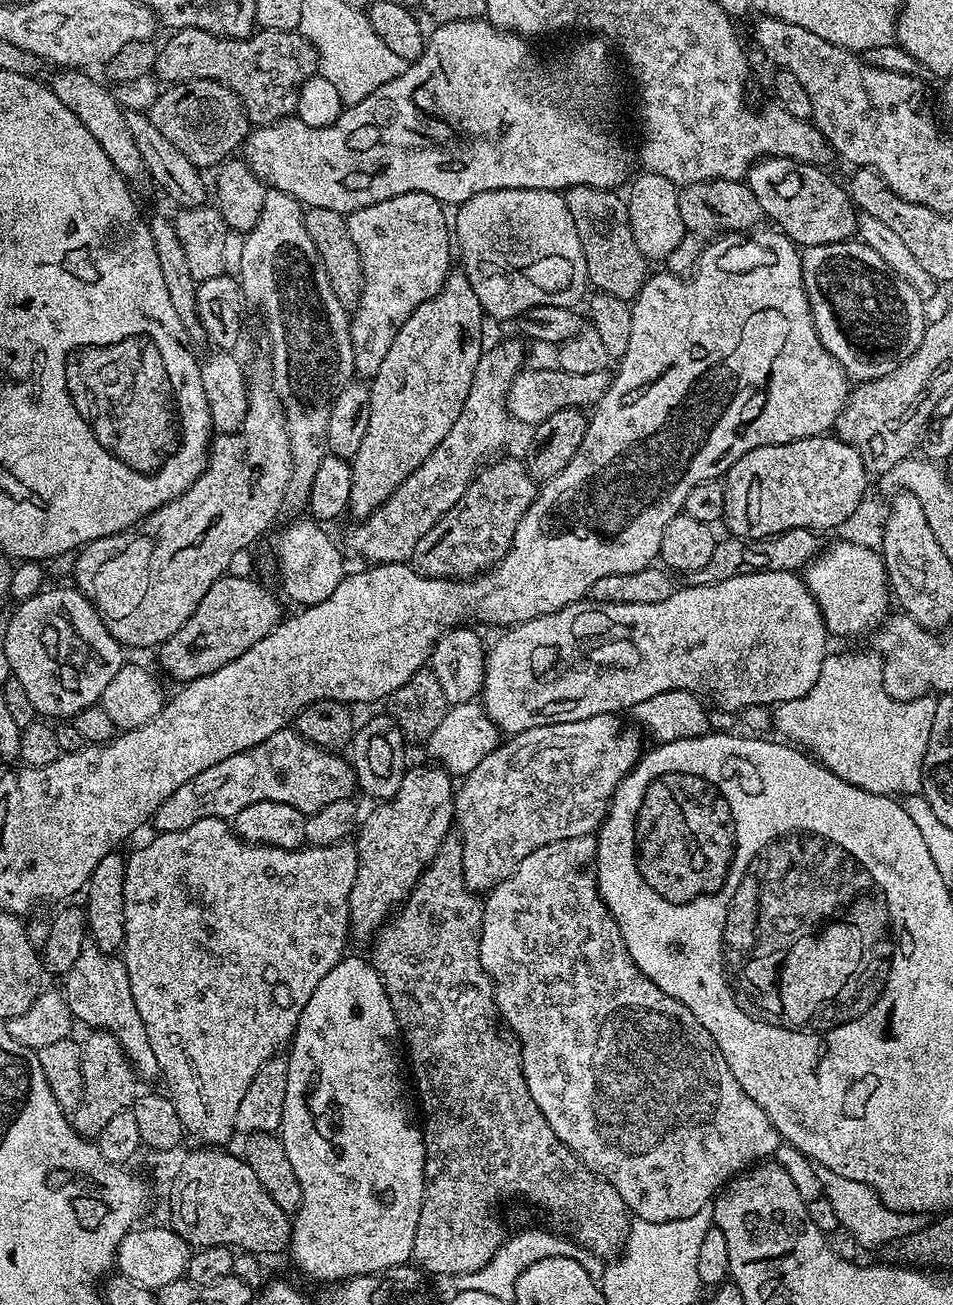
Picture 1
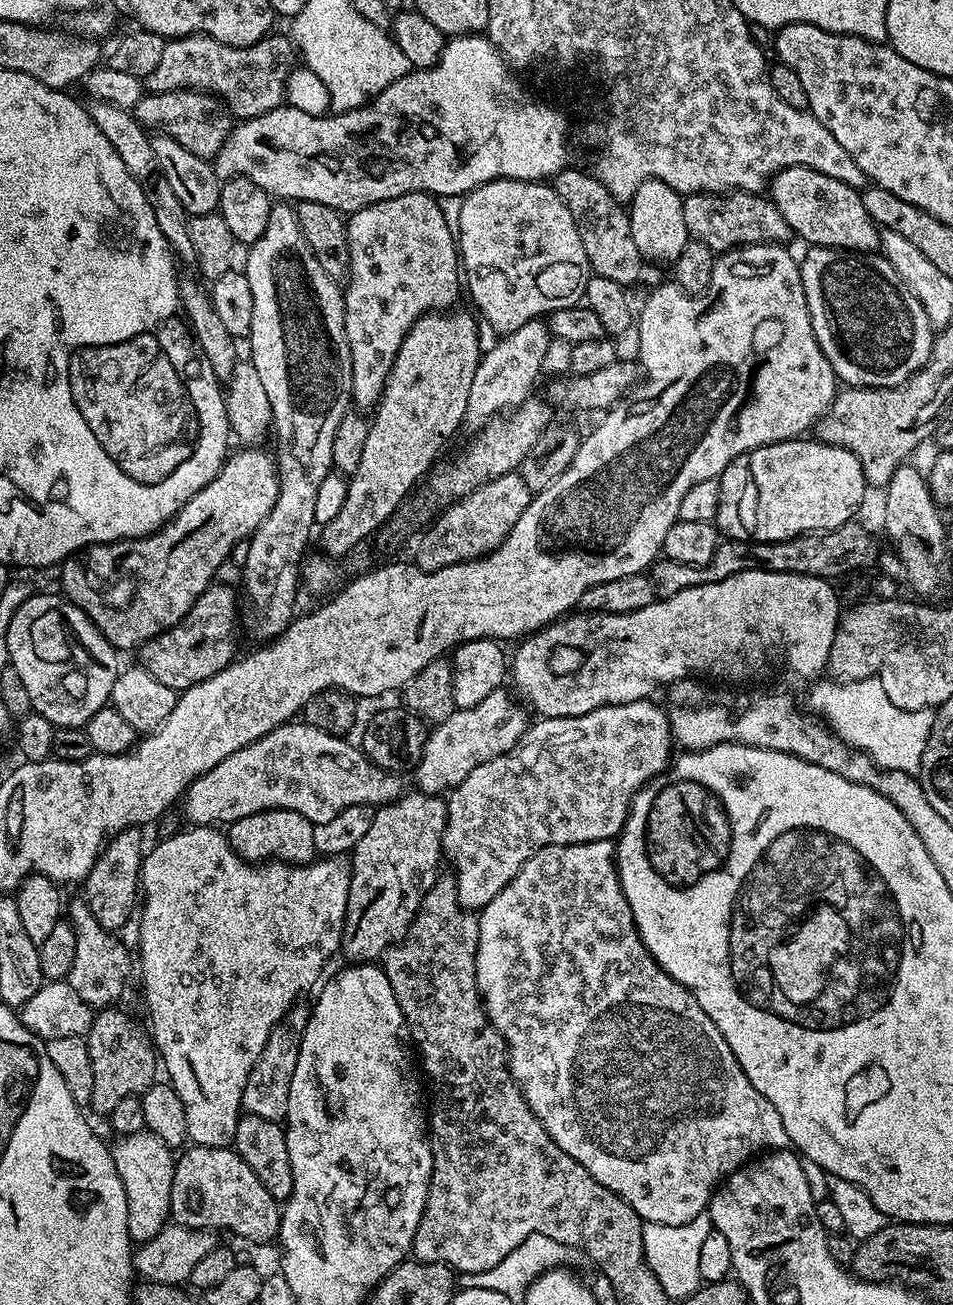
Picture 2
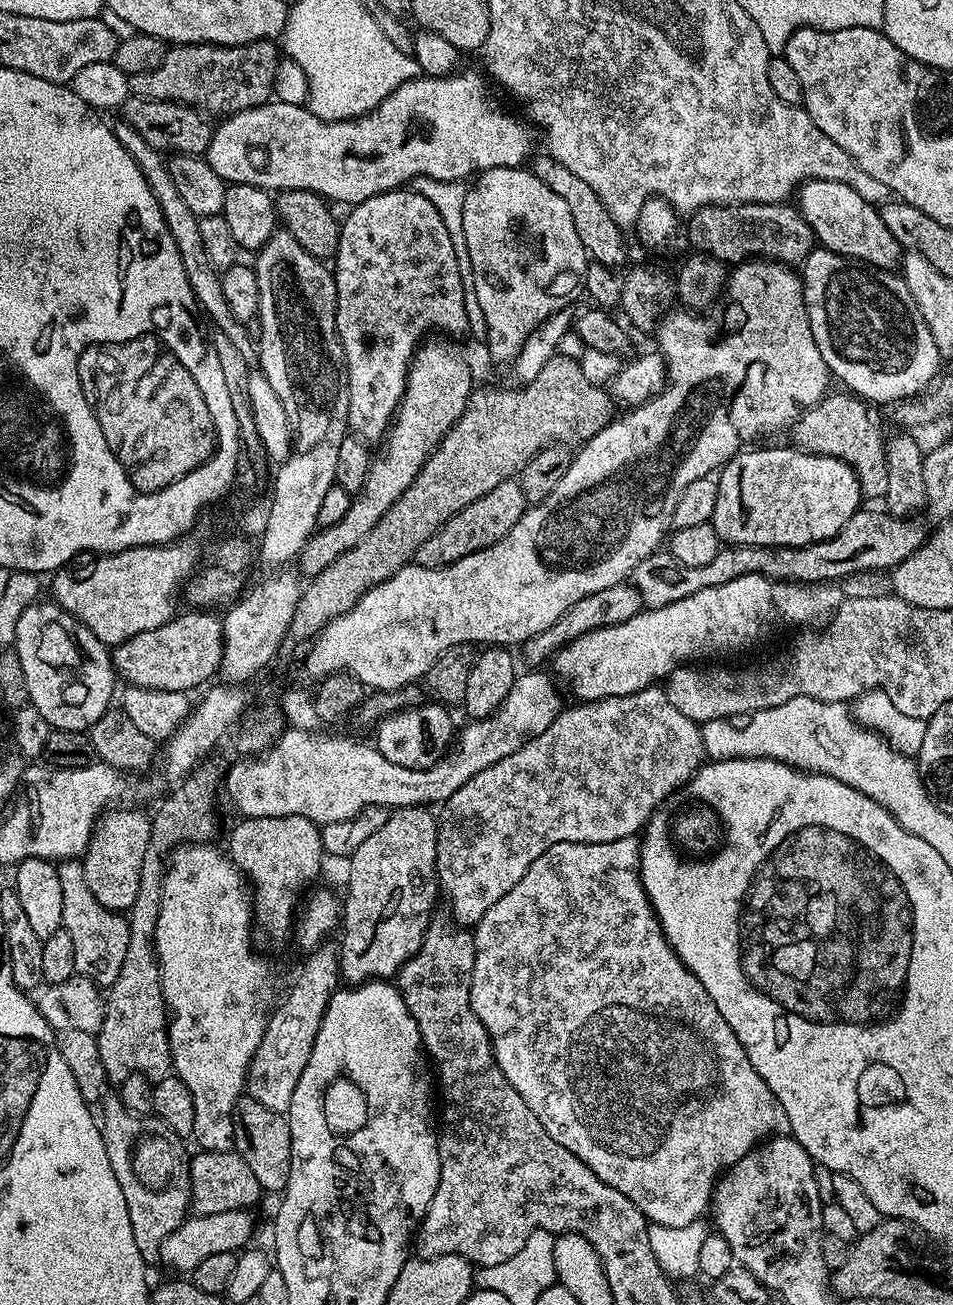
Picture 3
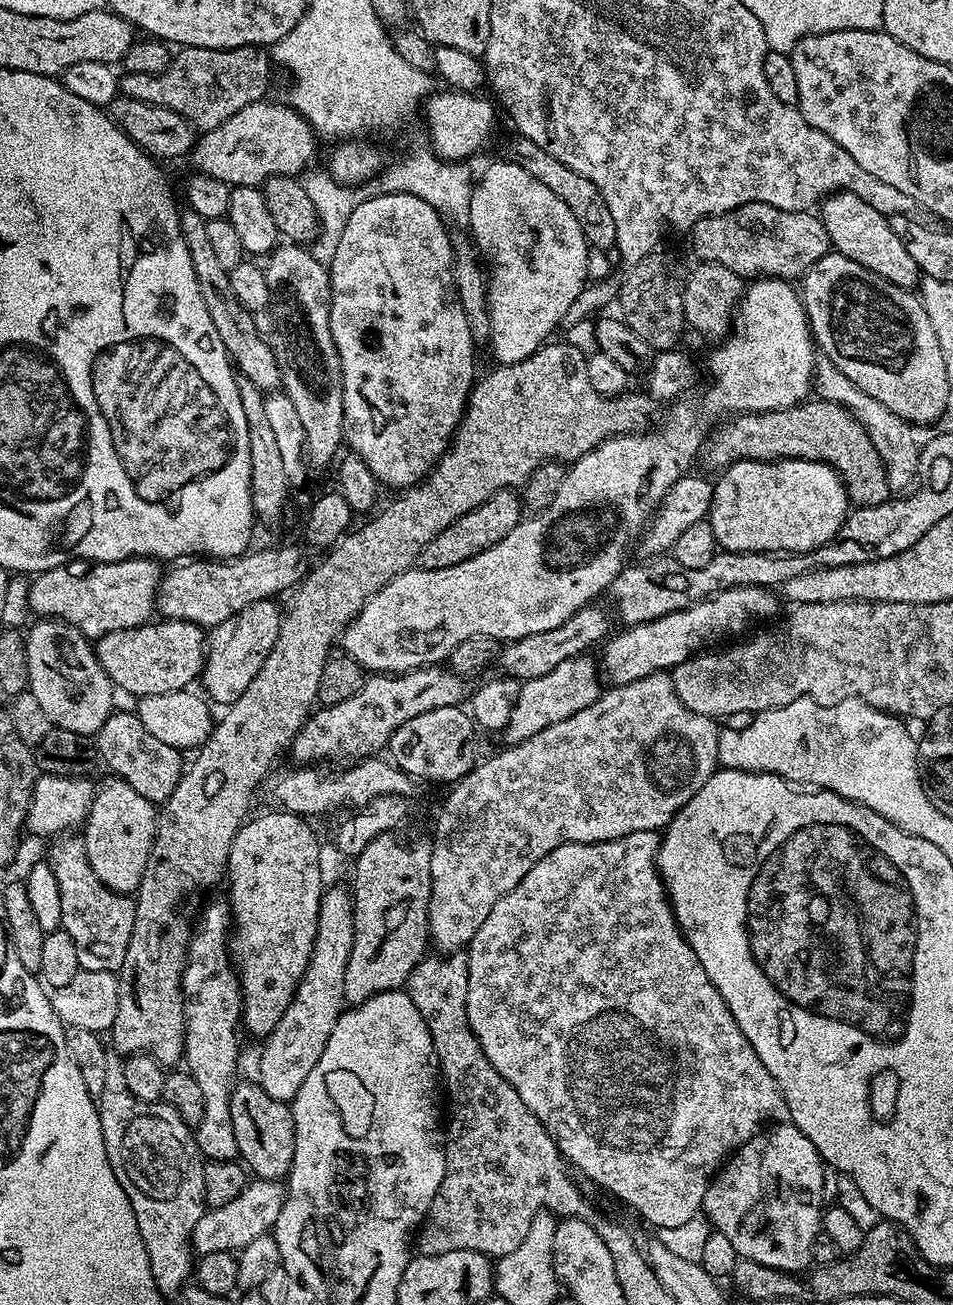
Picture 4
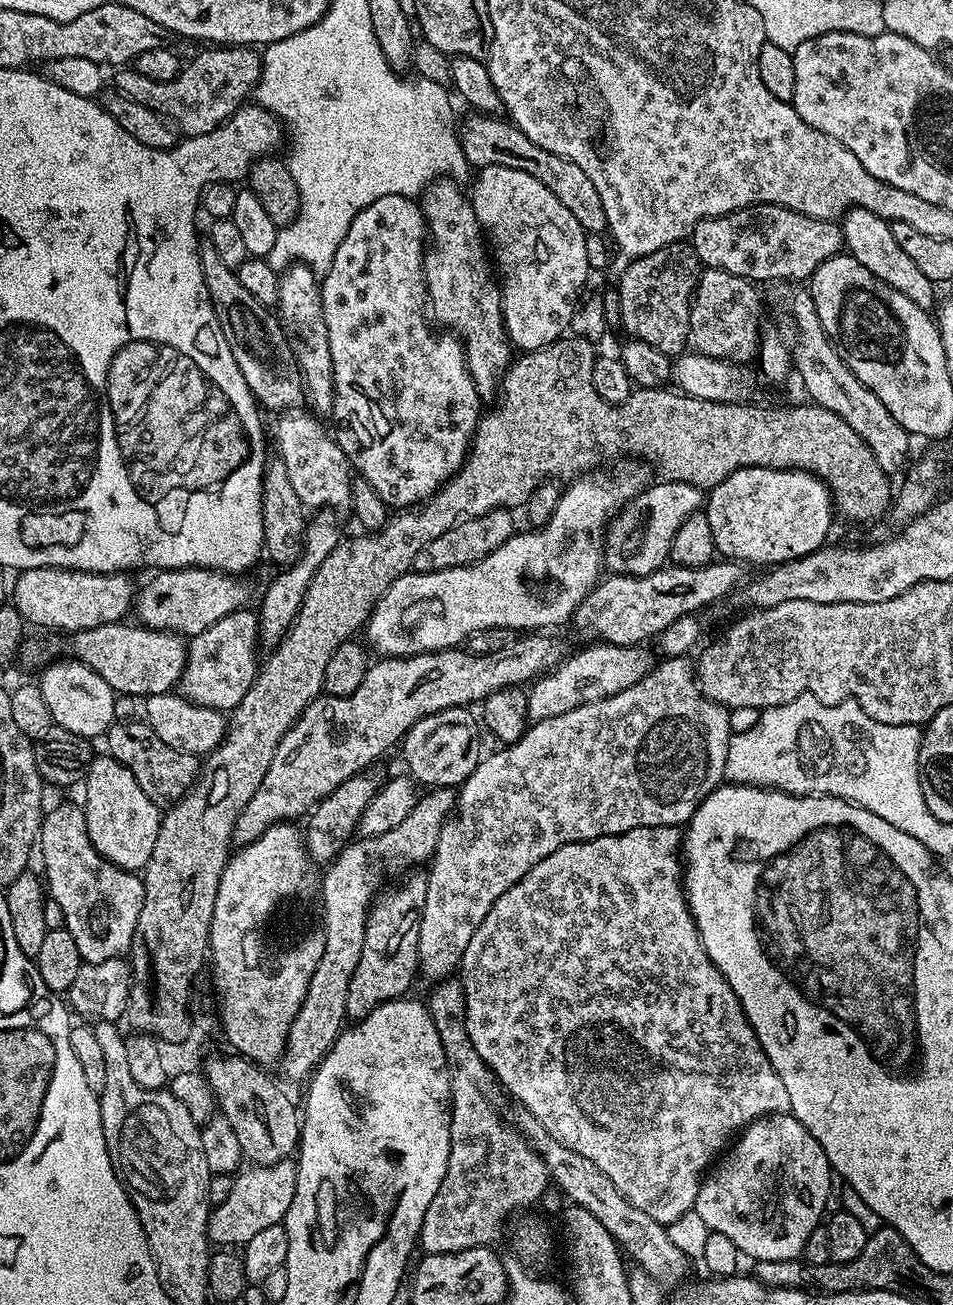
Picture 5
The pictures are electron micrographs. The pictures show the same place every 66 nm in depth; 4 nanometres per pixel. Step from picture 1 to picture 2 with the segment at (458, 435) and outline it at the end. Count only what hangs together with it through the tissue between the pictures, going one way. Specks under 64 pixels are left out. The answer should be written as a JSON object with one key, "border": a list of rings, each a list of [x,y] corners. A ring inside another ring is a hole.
{"border":[[[543,319],[531,320],[518,330],[505,333],[492,348],[481,355],[478,368],[470,386],[464,424],[472,432],[479,431],[491,419],[513,408],[520,407],[531,397],[536,378],[541,377],[544,354],[552,335]],[[504,411],[505,412],[502,412]]]}

